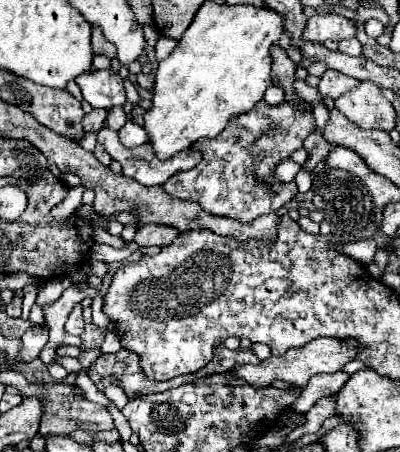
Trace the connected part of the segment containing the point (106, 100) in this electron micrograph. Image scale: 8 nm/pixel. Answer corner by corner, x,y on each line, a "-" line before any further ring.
91,70
77,76
77,86
83,92
83,98
93,108
113,108
125,104
125,88
119,72
107,70

